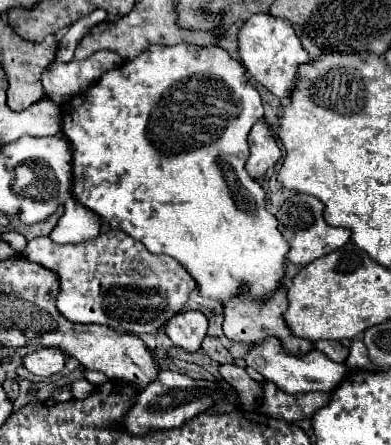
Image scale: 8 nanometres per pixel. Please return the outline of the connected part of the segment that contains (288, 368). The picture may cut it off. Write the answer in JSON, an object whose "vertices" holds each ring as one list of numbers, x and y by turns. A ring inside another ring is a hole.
{"vertices":[[269,338,263,344,255,344,251,346,249,354,247,354,247,366,255,368,257,372,261,372,267,380,271,380,273,384,277,384,283,392,289,394,297,394,297,392,333,392,339,382,347,376,347,366,345,364,337,364,333,360,329,360,323,352,319,350,311,350,305,356,289,356,281,346,277,338]]}

